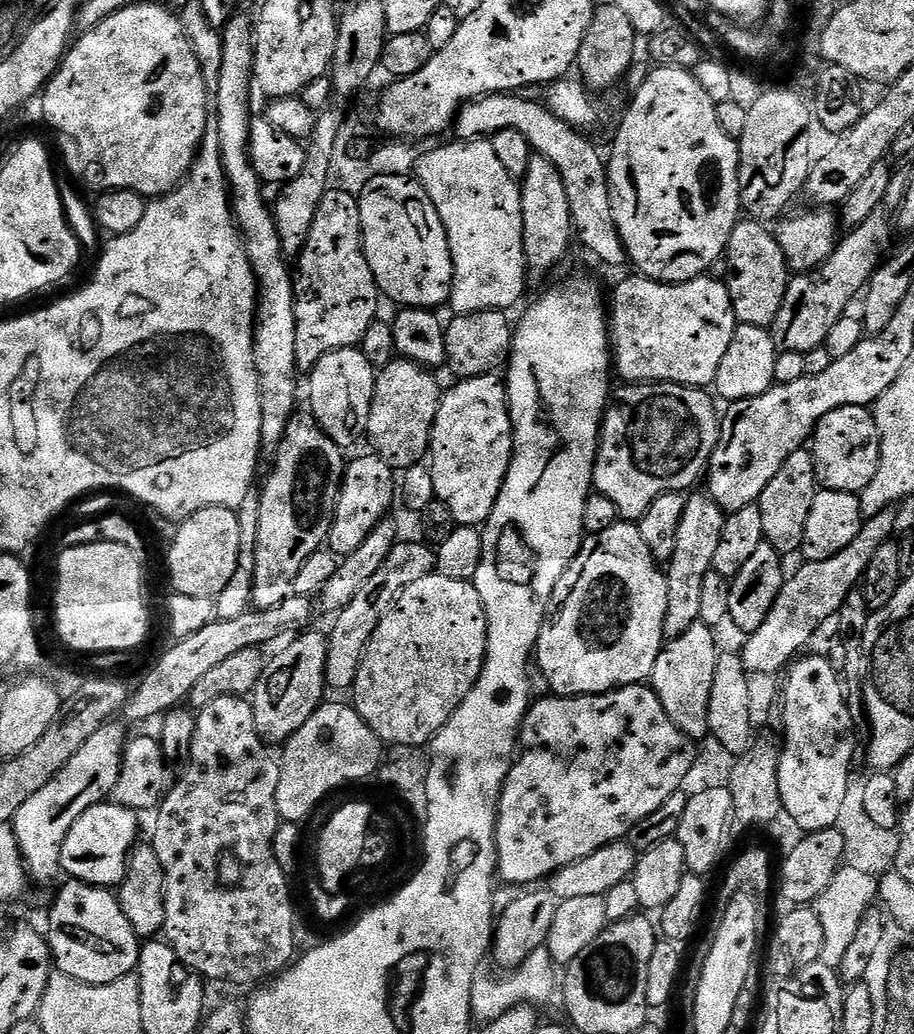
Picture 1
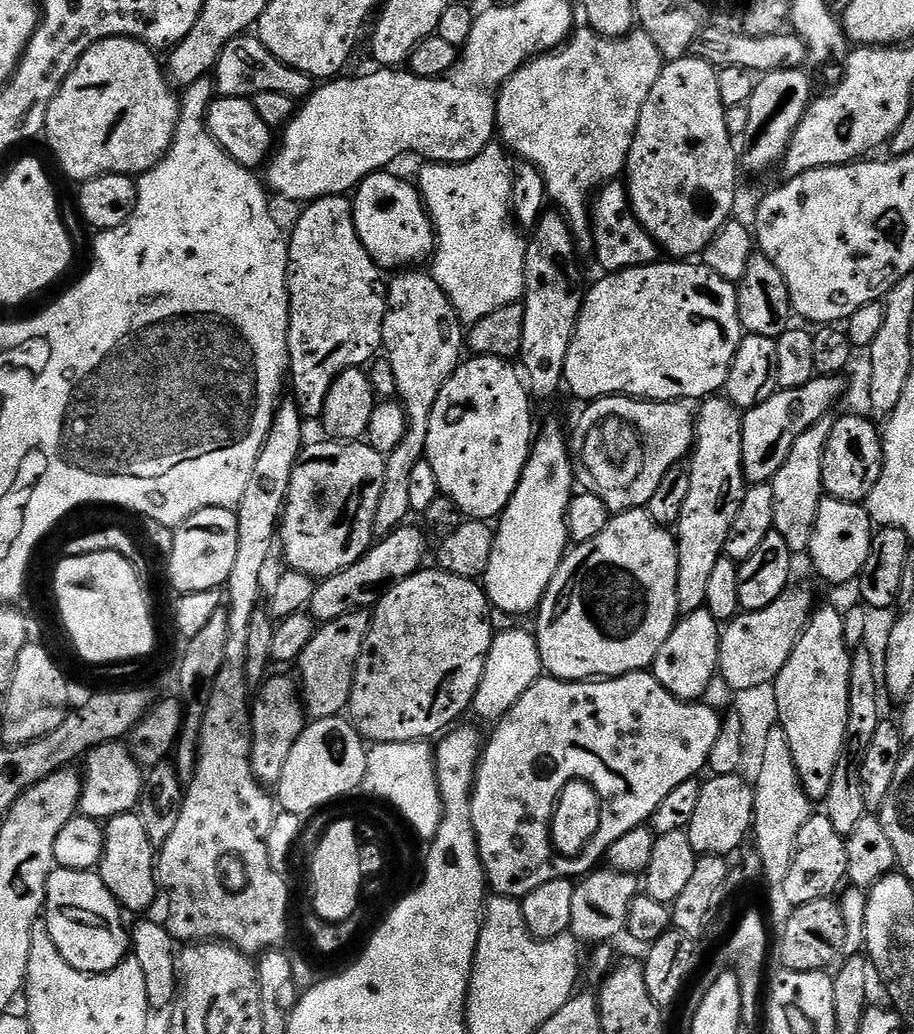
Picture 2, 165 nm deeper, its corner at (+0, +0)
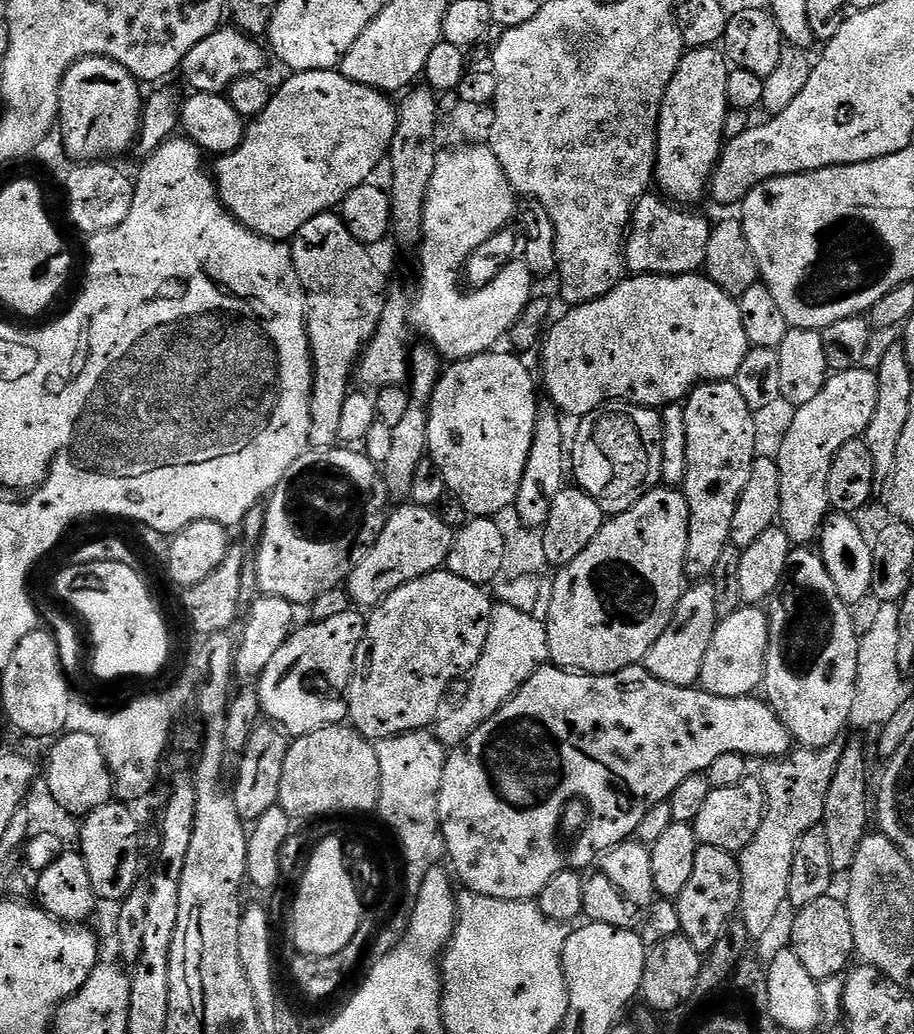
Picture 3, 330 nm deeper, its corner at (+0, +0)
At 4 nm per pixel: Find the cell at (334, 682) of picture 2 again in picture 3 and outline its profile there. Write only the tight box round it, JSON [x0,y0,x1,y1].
[258,610,366,737]

